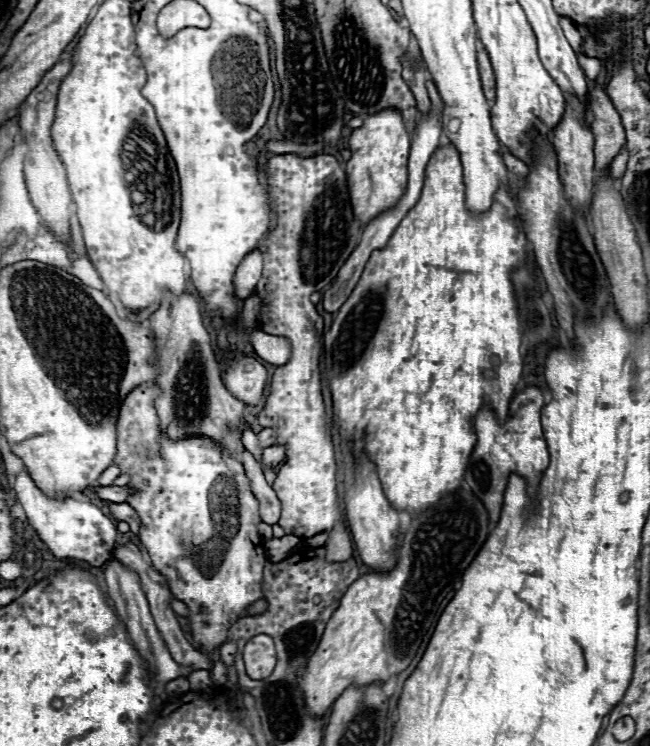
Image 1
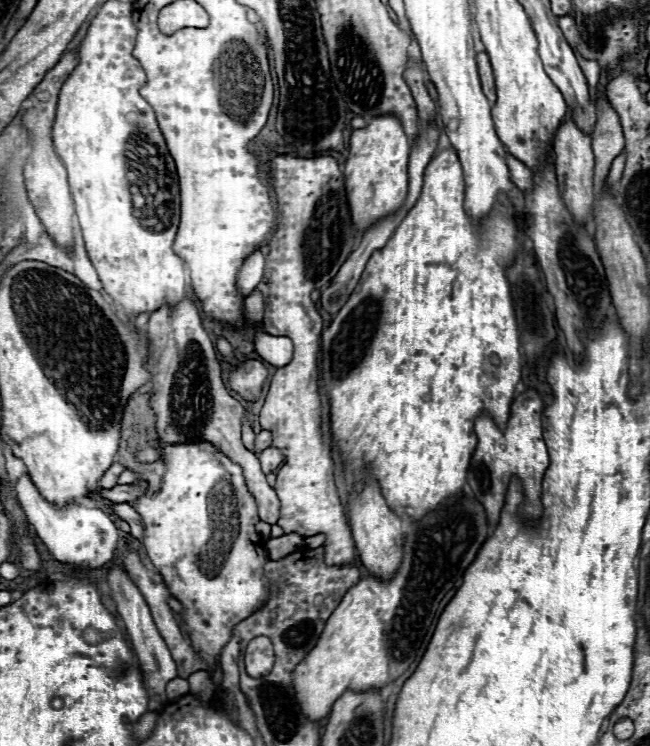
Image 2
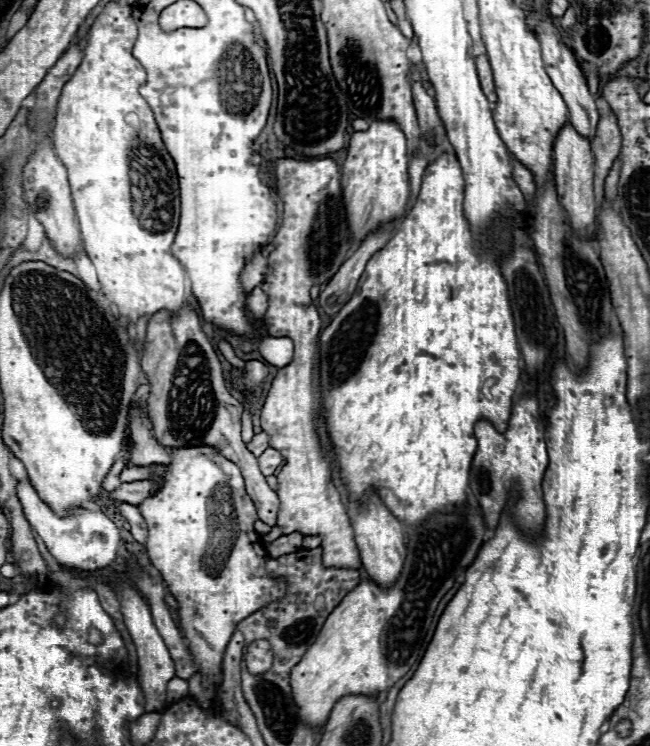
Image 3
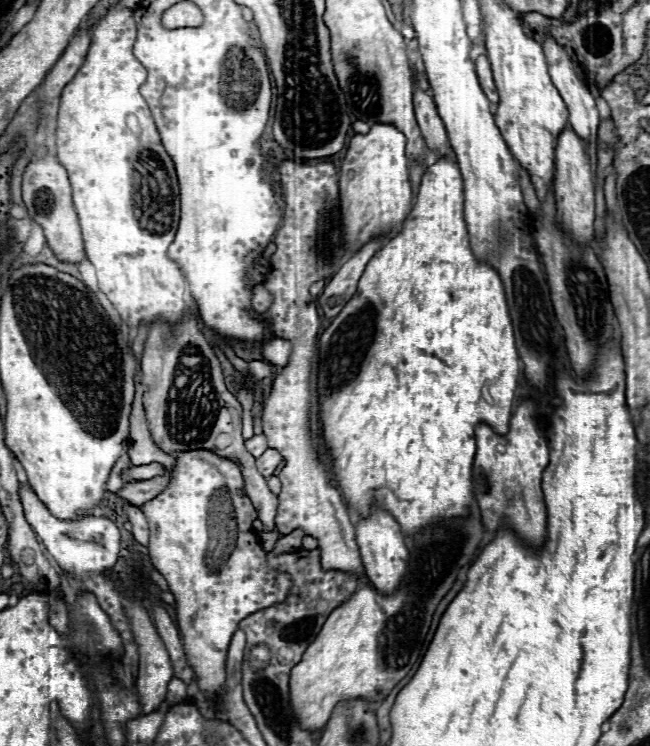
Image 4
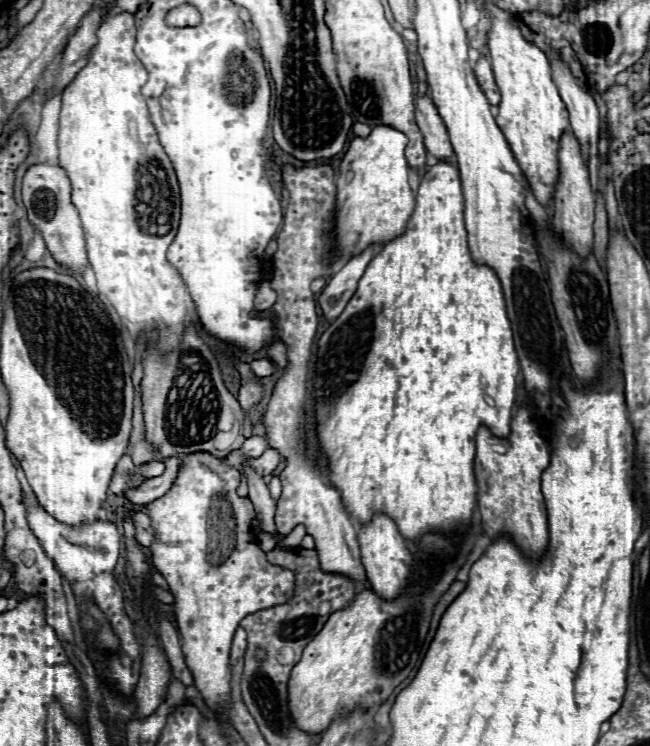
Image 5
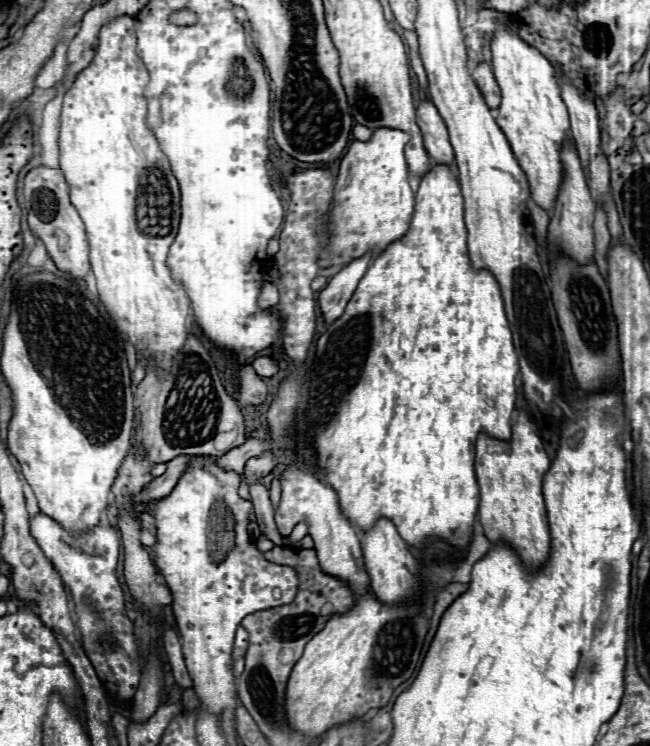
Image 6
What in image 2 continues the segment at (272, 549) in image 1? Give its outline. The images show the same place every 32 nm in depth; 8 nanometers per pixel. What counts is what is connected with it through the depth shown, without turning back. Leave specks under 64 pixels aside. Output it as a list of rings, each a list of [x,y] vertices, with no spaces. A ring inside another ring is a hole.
[[[284,534],[280,538],[274,538],[274,540],[268,540],[266,542],[266,550],[268,550],[268,556],[272,560],[280,560],[282,556],[288,556],[294,552],[296,546],[302,546],[304,540],[300,540],[298,534]]]

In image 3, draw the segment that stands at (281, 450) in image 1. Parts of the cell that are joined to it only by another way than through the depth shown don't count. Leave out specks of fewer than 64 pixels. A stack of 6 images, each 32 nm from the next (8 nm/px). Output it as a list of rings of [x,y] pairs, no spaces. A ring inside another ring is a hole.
[[[268,448],[266,452],[262,452],[262,456],[258,456],[262,474],[274,474],[274,470],[280,466],[280,462],[282,462],[282,454],[276,448]]]

